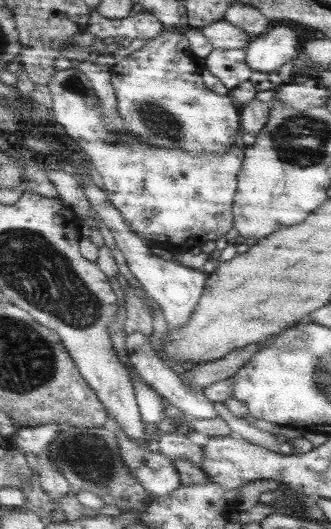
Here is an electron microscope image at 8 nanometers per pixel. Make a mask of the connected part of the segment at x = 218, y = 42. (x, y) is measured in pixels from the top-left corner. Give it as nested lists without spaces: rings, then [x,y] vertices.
[[[223,20],[204,25],[200,31],[212,49],[236,50],[249,43],[247,34],[242,29]]]

